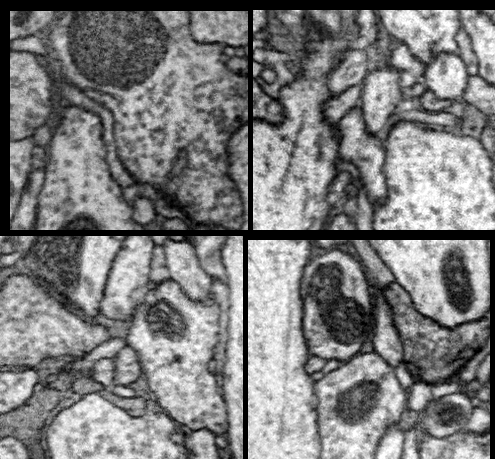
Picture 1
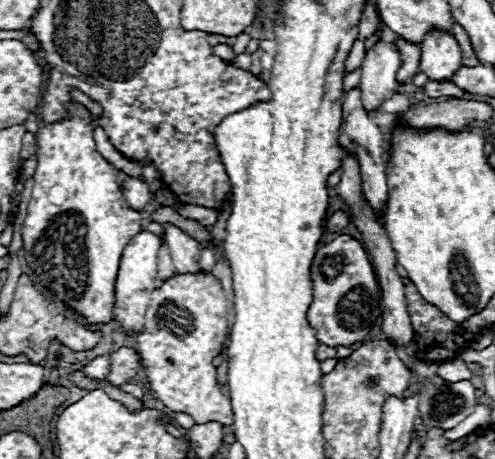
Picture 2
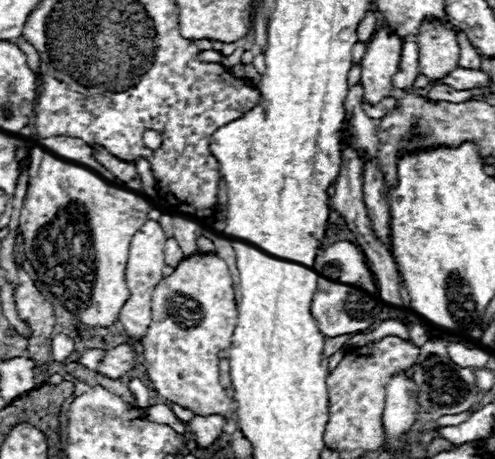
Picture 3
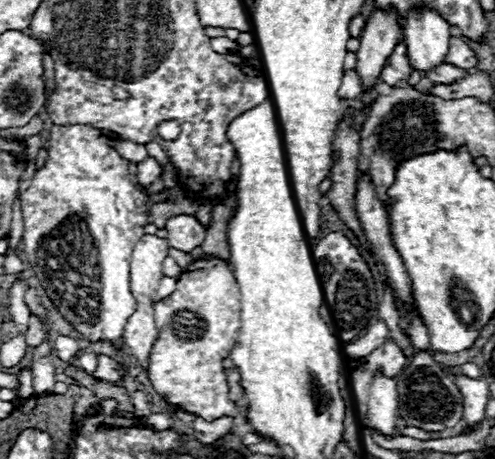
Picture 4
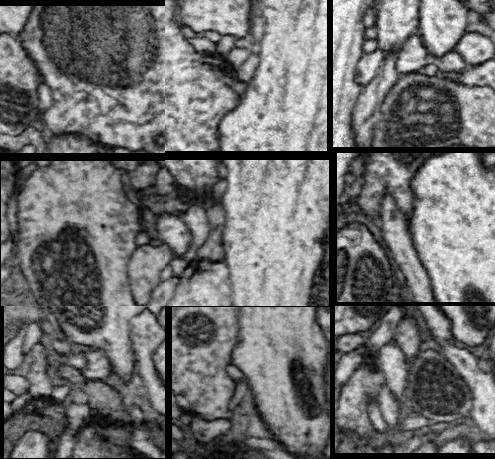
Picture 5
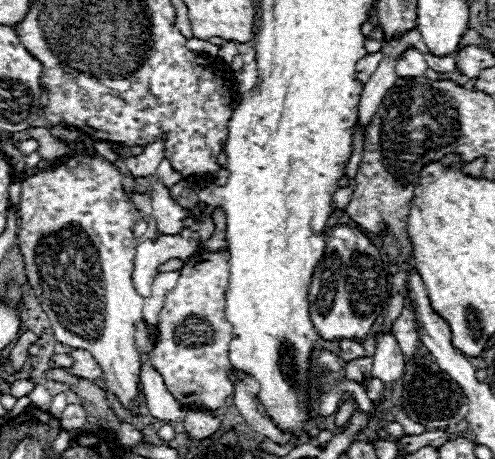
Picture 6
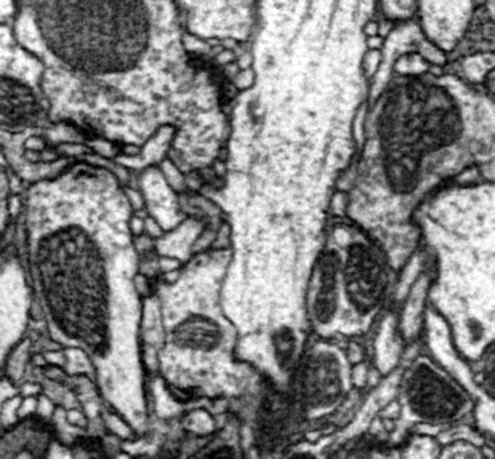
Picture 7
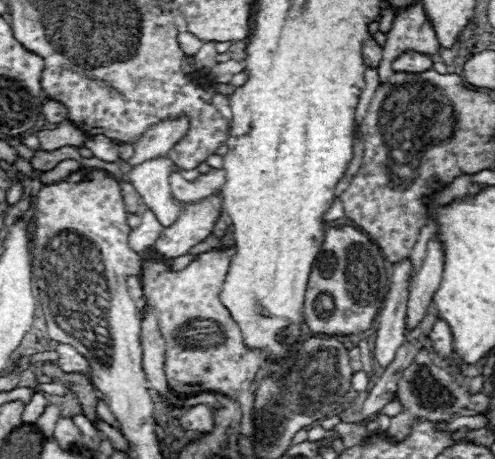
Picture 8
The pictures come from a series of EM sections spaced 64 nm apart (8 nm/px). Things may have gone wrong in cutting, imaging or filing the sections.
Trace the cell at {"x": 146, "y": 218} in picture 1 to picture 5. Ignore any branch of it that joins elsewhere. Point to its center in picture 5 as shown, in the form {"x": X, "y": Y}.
{"x": 143, "y": 178}

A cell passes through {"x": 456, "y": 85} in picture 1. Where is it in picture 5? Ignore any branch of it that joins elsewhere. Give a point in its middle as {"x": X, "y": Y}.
{"x": 444, "y": 18}

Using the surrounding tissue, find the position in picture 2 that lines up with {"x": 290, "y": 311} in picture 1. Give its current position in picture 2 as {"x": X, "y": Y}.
{"x": 295, "y": 301}

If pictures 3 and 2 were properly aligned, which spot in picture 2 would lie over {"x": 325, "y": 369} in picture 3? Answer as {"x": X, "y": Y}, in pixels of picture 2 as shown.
{"x": 322, "y": 376}

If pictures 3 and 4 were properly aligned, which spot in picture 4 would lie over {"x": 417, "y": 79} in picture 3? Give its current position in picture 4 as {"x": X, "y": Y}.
{"x": 408, "y": 78}

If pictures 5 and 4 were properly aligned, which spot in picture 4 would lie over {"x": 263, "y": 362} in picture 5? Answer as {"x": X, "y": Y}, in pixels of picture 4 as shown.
{"x": 267, "y": 359}

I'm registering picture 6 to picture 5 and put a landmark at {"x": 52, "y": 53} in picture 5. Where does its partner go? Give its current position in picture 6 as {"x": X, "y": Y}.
{"x": 53, "y": 48}

